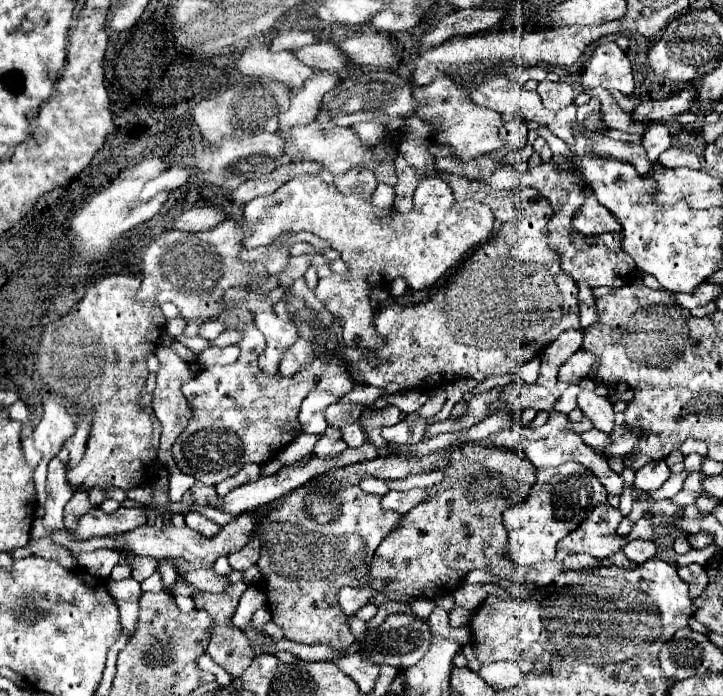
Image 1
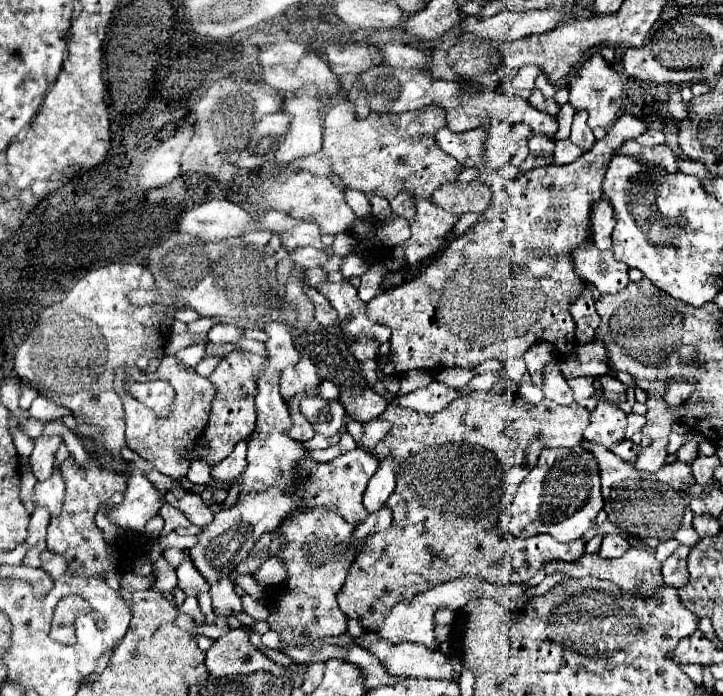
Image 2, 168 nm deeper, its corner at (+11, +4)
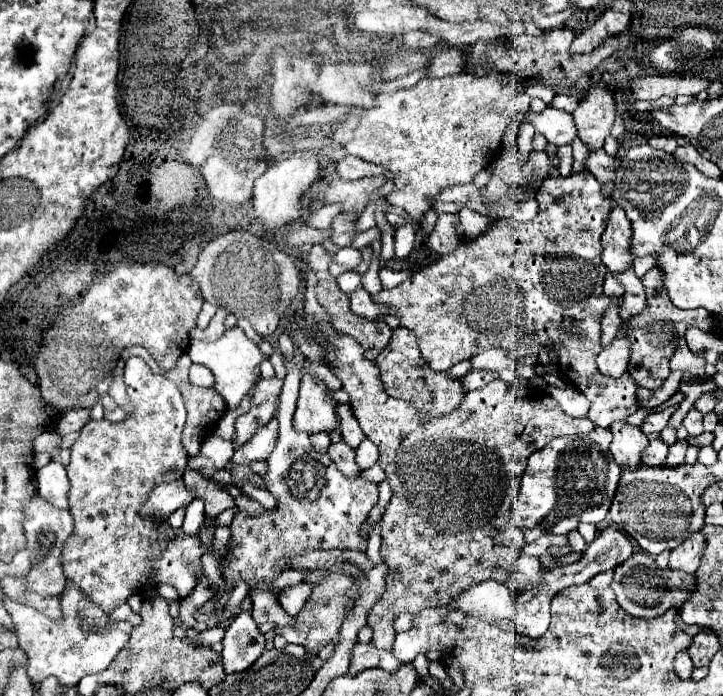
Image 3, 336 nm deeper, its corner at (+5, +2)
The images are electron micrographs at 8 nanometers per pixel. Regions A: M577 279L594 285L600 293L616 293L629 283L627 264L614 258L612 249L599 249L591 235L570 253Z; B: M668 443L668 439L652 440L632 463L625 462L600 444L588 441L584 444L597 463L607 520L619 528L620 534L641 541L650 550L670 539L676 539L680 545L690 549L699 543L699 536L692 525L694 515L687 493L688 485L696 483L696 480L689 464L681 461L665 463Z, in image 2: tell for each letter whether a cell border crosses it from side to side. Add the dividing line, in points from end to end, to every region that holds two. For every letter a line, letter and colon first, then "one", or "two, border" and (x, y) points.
A: one
B: two, border (631, 464), (638, 469), (651, 472), (666, 464)

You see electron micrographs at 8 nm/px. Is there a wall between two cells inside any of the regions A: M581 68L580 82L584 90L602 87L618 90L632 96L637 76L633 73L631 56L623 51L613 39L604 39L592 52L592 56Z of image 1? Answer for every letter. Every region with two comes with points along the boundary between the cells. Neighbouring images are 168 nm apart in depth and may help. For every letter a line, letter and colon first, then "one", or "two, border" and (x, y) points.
A: one

